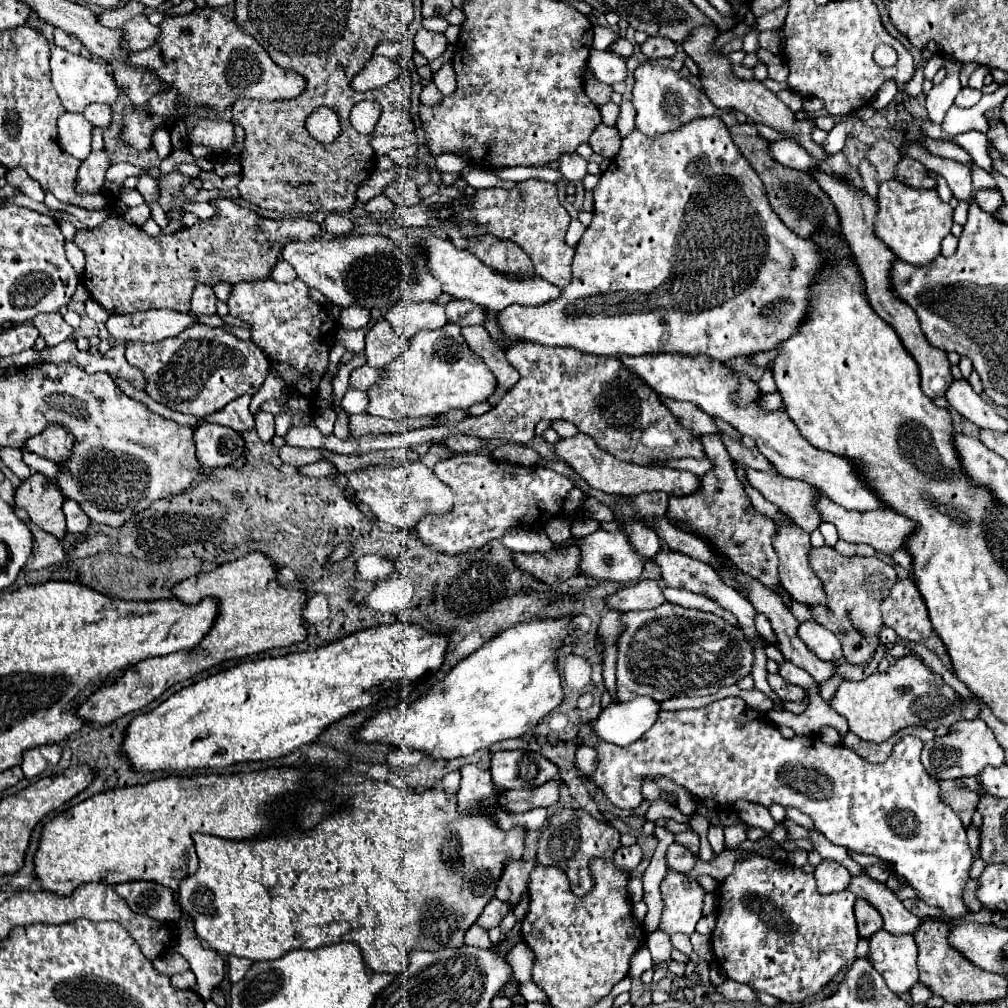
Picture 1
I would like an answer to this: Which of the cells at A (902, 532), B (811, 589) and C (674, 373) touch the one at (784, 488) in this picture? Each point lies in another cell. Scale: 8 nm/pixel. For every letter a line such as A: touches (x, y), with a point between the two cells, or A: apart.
A: touches (816, 508)
B: touches (802, 528)
C: touches (799, 480)

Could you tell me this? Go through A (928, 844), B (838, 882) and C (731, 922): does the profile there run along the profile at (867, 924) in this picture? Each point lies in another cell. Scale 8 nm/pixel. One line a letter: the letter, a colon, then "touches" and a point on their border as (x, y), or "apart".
A: apart
B: apart
C: touches (856, 918)

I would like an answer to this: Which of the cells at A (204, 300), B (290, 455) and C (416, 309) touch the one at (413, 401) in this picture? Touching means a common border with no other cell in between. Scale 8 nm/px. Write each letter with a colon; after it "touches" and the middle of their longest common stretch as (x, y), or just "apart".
A: apart
B: apart
C: touches (429, 329)

